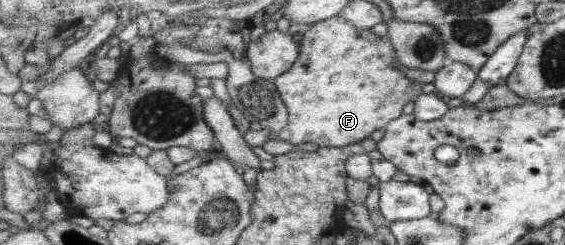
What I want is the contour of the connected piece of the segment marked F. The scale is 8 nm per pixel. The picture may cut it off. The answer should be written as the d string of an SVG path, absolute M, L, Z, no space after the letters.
M335 16L311 24L301 42L298 60L274 84L289 109L289 124L277 138L294 147L313 143L320 147L343 148L370 139L376 130L385 129L390 122L404 115L404 106L422 94L422 83L412 81L394 67L396 50L390 37L378 37L370 30L360 30L345 18Z

